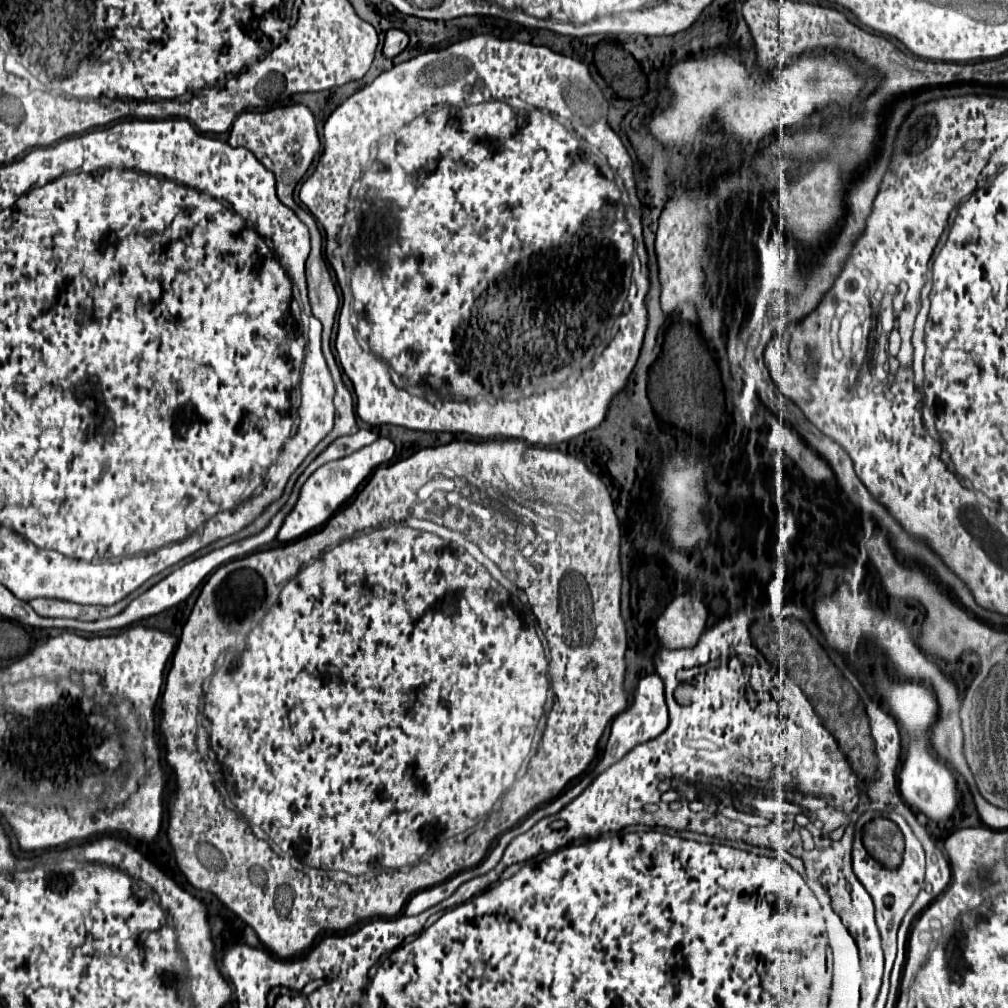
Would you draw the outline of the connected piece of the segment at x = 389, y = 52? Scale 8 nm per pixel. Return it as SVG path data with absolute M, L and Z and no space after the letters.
M389 29L387 35L385 35L383 55L389 57L389 59L395 57L395 55L399 55L407 47L407 43L409 43L409 37L407 37L405 31L401 31L401 29Z

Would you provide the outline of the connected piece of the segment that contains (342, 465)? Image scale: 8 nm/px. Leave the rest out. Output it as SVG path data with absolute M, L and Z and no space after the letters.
M379 437L375 443L355 451L353 455L349 457L343 457L339 461L331 461L323 467L319 467L309 479L307 483L303 485L301 489L301 495L299 495L299 501L295 505L295 509L289 513L289 517L285 519L279 535L277 535L277 541L281 543L289 543L289 541L295 541L299 539L303 533L307 531L313 531L321 525L325 525L329 521L329 517L347 501L353 497L353 493L357 491L357 487L365 481L365 477L377 469L379 465L387 463L395 453L395 445L391 439L385 439L385 437Z

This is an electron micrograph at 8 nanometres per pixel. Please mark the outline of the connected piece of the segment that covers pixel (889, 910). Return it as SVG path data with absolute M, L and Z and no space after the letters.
M887 813L887 817L891 817L891 821L895 821L899 825L899 829L905 835L905 855L903 855L903 863L901 869L883 869L873 857L867 855L867 851L863 849L863 843L855 843L853 845L853 871L857 875L857 879L863 883L863 887L867 889L867 893L871 895L873 903L875 903L875 919L877 919L877 927L881 933L881 943L883 943L883 951L885 951L885 975L883 975L883 985L881 991L883 995L889 993L889 973L891 973L891 965L895 959L895 951L897 951L897 929L901 925L903 915L907 913L907 909L913 905L915 897L919 895L919 891L925 887L925 853L921 843L917 841L917 837L913 835L913 831L909 829L907 821L897 815L897 813Z

